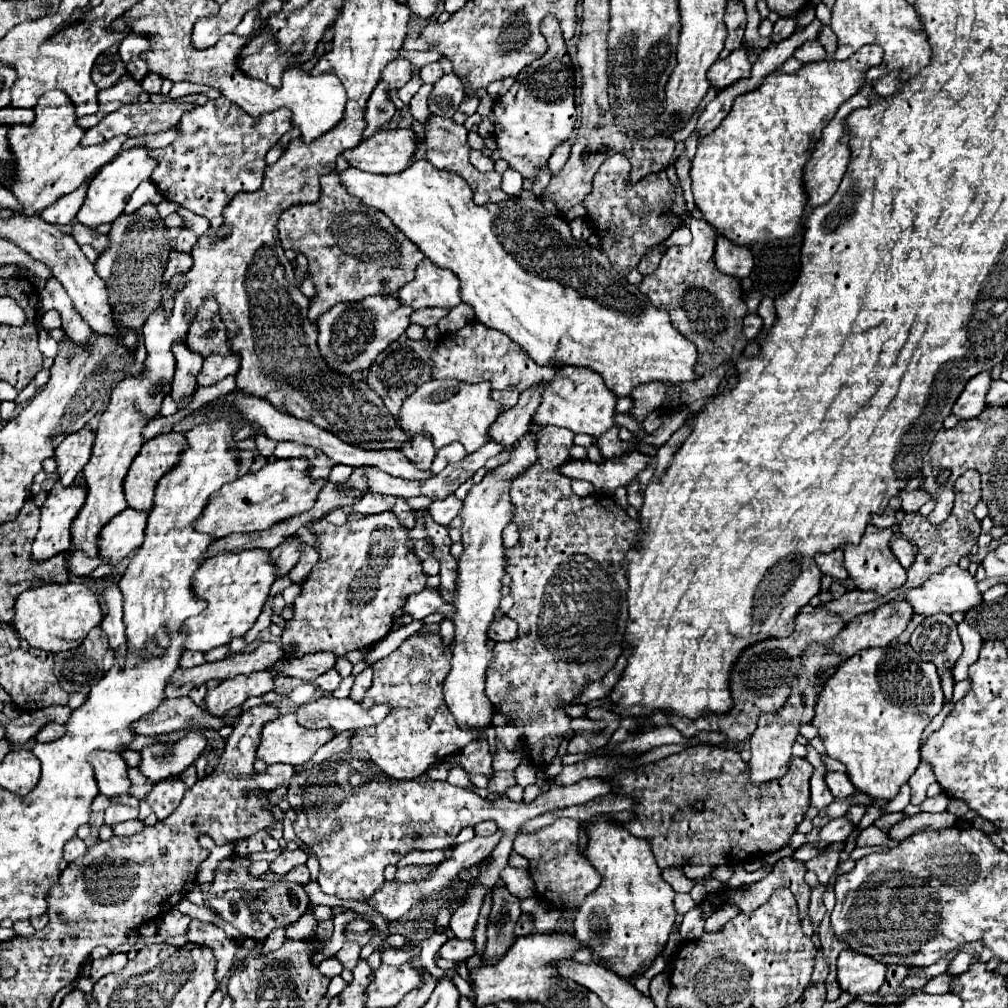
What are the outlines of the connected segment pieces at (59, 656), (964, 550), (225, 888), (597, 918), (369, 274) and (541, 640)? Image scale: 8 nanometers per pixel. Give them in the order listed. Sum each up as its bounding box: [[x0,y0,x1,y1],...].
[[54,627,108,693],[900,469,982,589],[206,853,308,939],[574,815,676,979],[278,173,420,325],[486,425,640,769]]

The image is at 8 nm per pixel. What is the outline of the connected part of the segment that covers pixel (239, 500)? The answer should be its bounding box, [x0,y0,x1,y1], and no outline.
[194,459,324,539]

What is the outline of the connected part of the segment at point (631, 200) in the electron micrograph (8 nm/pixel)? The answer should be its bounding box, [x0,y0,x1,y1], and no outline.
[582,153,672,275]

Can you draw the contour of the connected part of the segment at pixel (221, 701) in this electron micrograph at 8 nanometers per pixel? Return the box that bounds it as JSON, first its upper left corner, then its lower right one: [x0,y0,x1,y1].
[204,671,274,715]

